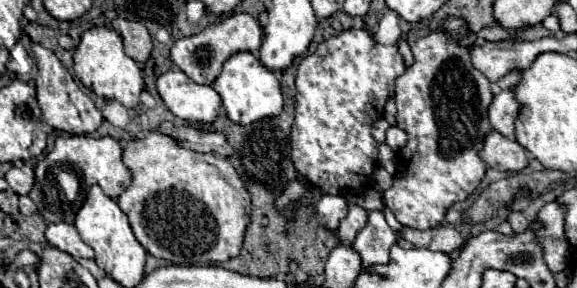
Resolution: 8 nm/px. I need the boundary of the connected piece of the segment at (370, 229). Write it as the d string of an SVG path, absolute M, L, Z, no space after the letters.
M370 211L368 223L358 231L352 249L362 259L362 269L370 269L372 265L388 265L390 247L396 243L394 231L388 227L384 219L384 211Z

